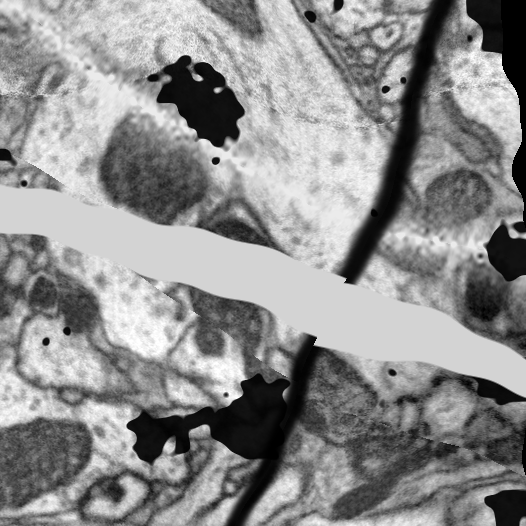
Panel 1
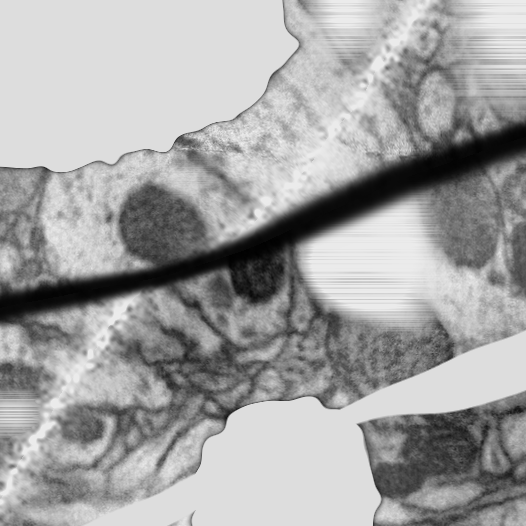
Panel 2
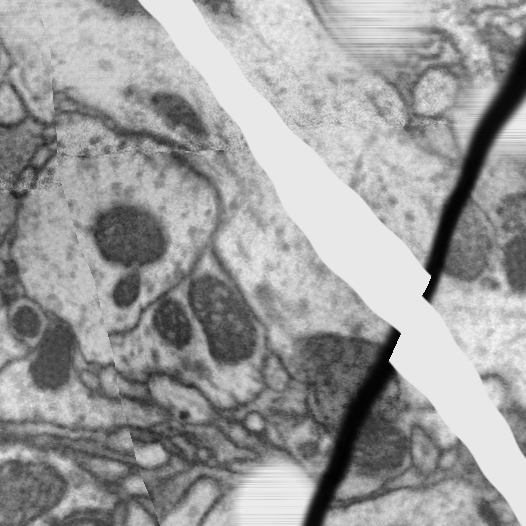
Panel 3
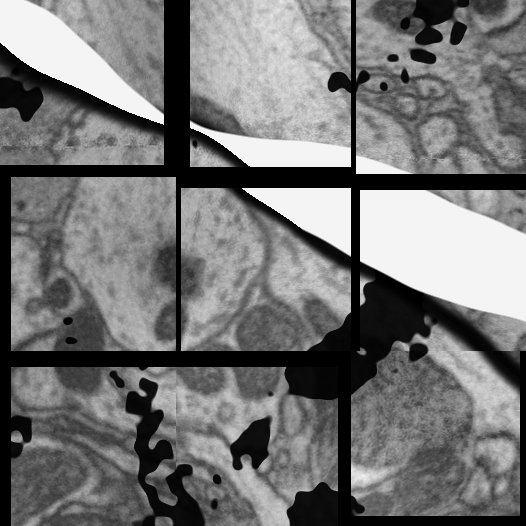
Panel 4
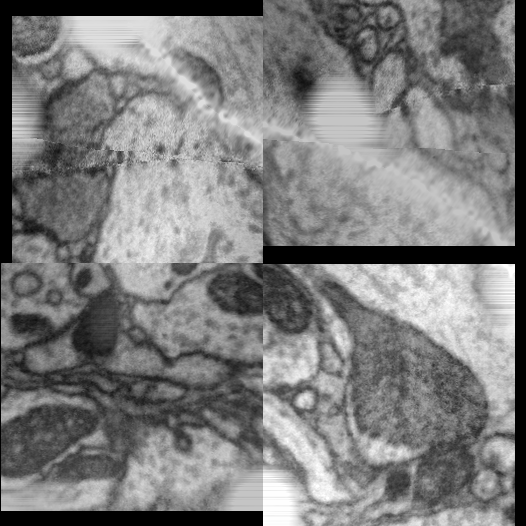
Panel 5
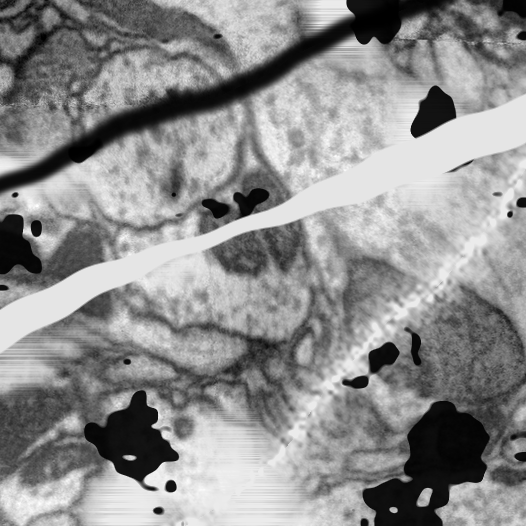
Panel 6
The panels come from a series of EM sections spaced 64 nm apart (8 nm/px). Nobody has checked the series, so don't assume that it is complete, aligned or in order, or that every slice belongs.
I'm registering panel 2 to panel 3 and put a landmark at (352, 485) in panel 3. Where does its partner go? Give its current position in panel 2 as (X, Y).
(416, 502)

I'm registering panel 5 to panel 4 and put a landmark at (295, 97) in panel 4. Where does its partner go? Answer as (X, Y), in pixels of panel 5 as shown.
(264, 29)

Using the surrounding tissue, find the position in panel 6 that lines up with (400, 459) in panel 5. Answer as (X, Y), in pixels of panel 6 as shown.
(421, 405)

